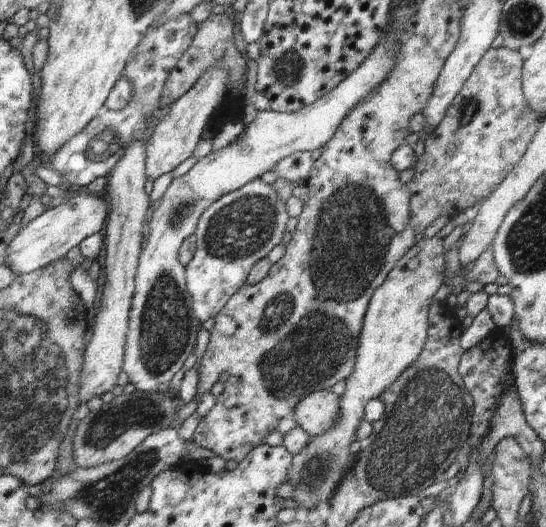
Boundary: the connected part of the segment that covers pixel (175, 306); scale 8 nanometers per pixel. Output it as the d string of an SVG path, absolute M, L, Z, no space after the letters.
M391 32L381 38L381 41L370 56L361 64L358 70L355 70L342 84L339 84L329 94L319 98L317 102L297 110L297 112L276 112L273 110L259 111L253 124L245 125L243 138L235 144L227 145L221 150L213 151L206 157L200 158L198 162L184 175L174 179L163 195L161 202L153 212L153 218L149 222L151 232L143 243L141 255L138 259L138 268L134 281L134 294L131 302L131 311L129 312L128 332L126 335L125 349L123 354L123 372L129 377L129 382L135 386L135 391L149 392L149 394L159 394L159 392L170 392L171 380L173 376L183 368L185 361L196 350L198 332L201 330L199 320L191 310L193 298L187 292L186 288L186 266L178 260L178 253L183 242L189 236L197 232L197 224L203 216L203 212L219 200L221 196L234 192L242 188L245 184L259 178L267 171L273 171L275 164L298 151L313 151L327 144L339 124L343 124L343 118L355 108L371 90L375 90L387 74L395 66L395 36Z

